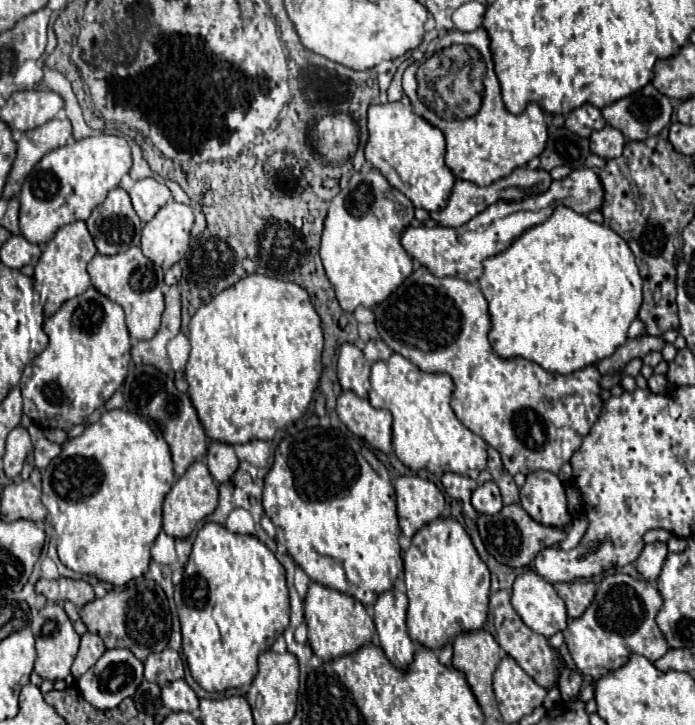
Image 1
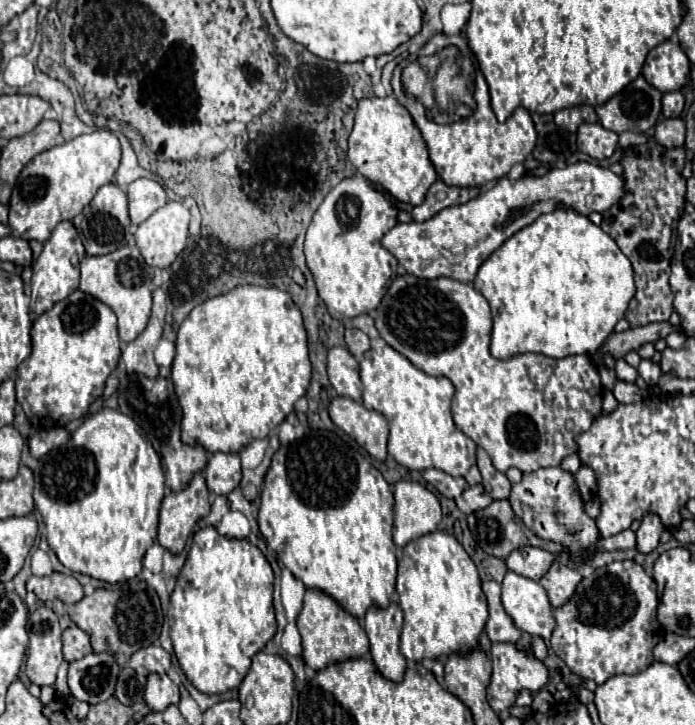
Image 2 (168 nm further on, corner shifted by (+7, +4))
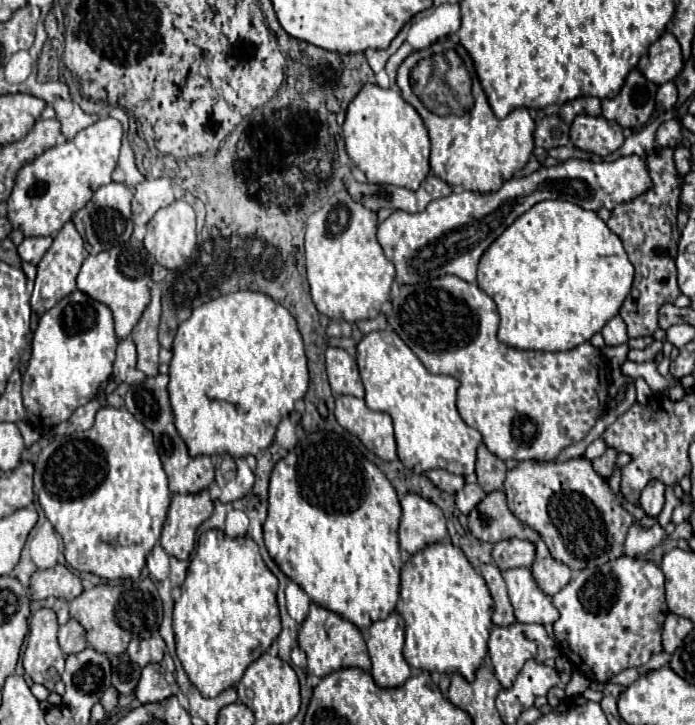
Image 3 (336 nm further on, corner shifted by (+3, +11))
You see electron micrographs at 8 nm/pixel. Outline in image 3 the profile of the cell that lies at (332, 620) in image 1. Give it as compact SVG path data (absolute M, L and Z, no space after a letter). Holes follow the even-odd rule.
M315 603L311 605L307 619L299 629L299 649L307 657L305 671L317 677L325 677L337 669L347 669L347 667L357 667L363 671L371 669L371 661L361 631L351 621L345 621L337 613L323 609Z

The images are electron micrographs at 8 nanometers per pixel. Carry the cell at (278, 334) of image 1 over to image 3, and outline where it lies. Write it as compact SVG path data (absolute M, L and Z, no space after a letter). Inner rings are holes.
M237 291L237 293L229 293L223 297L217 297L201 307L197 307L193 311L193 315L183 321L177 327L175 339L173 339L173 359L169 365L169 399L171 399L171 409L175 415L175 427L181 435L181 439L185 441L189 455L197 457L197 455L231 455L231 457L247 457L247 455L257 455L261 451L265 451L275 437L275 429L279 425L281 419L285 419L293 407L295 401L303 399L307 385L309 385L309 373L307 373L307 359L305 359L305 351L303 351L303 339L297 333L297 321L293 321L293 315L285 309L285 307L277 307L277 303L271 297L265 297L263 293L253 293L253 291Z

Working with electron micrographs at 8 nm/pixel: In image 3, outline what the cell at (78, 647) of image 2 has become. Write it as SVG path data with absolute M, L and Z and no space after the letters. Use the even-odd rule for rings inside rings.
M69 619L65 625L59 627L59 645L67 655L83 651L87 647L85 629L75 619Z

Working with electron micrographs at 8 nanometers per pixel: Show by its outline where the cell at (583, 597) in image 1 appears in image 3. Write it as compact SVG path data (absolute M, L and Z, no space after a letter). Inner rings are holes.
M535 541L535 561L531 565L531 575L545 595L555 595L569 583L571 569L555 561L543 541Z

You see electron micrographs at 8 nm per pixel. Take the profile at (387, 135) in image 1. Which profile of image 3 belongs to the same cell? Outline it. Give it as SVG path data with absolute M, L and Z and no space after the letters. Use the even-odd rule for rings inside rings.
M363 85L347 107L343 123L345 149L351 161L373 183L419 189L429 173L429 135L419 113L393 89Z

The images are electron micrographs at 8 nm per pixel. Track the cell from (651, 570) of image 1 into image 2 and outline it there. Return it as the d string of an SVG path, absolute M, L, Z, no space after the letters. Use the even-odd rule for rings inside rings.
M653 514L643 516L641 528L637 530L637 550L641 554L651 554L659 546L659 538L661 538L663 530L665 528L657 516L653 516Z

